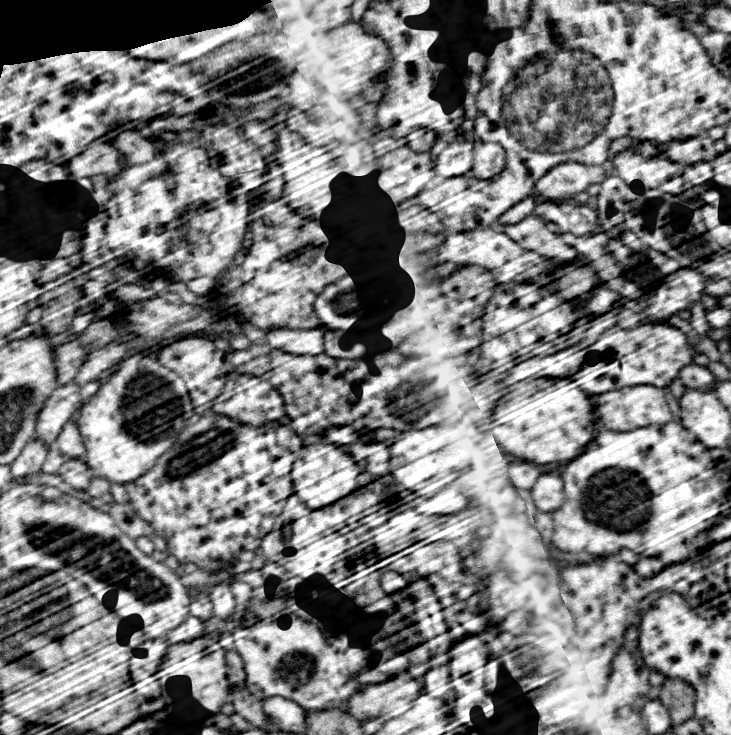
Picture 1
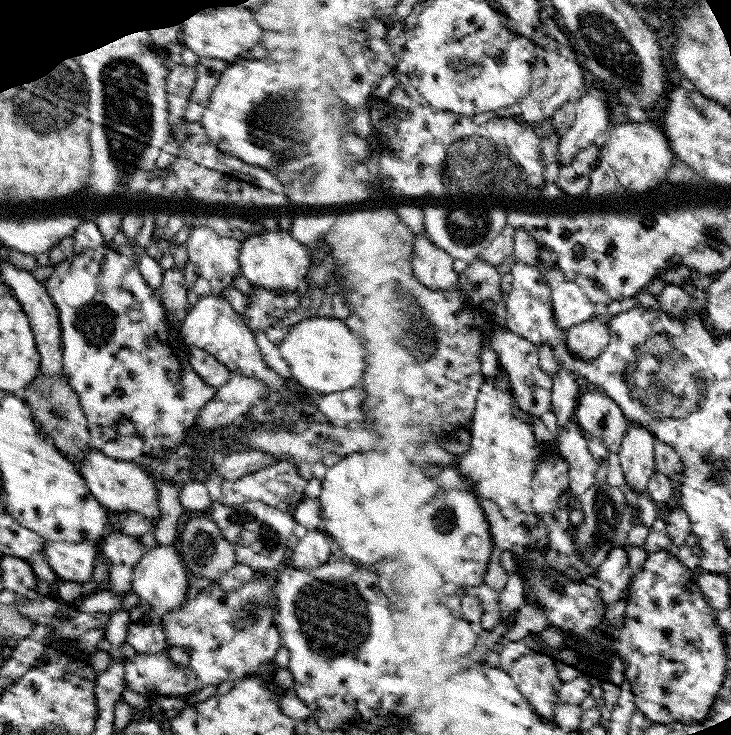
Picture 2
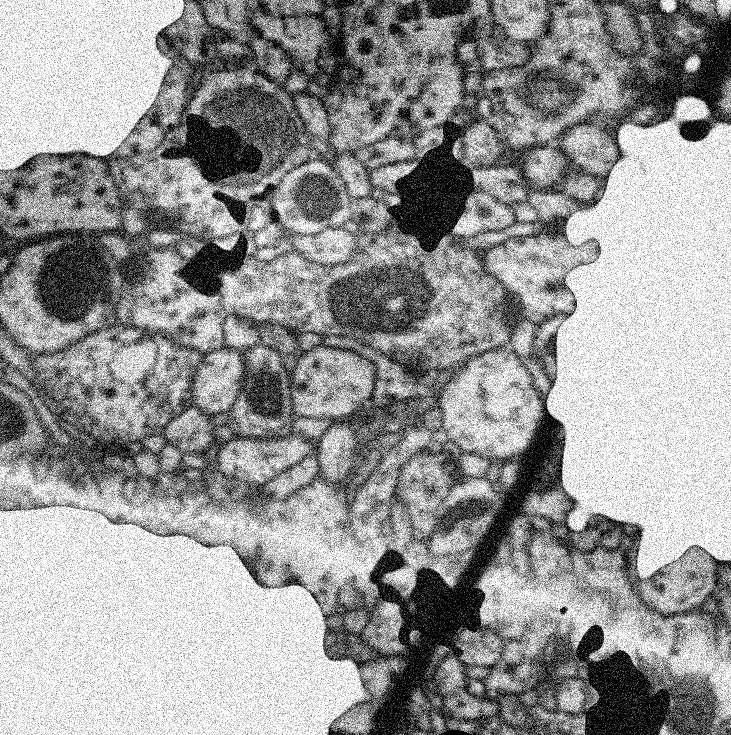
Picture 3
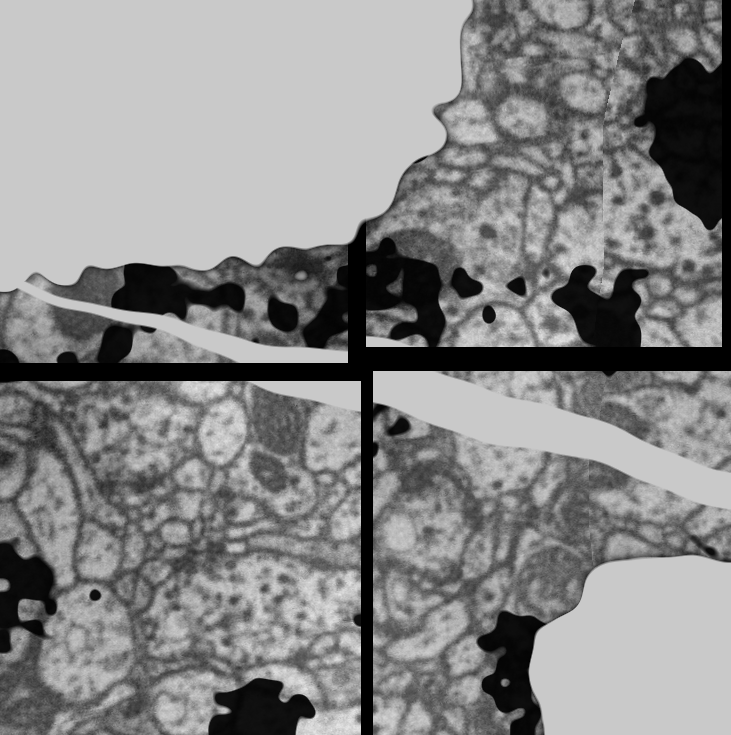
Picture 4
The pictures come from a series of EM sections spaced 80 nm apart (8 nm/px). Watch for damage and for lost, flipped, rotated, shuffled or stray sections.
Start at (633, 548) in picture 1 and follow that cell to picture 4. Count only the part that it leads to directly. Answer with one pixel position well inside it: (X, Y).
(669, 438)

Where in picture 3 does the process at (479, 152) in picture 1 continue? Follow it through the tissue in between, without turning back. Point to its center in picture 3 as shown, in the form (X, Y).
(481, 144)

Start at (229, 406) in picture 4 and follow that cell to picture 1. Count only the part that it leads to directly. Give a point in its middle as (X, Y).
(325, 474)

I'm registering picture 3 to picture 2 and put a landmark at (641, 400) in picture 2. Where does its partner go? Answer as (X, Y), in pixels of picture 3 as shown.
(554, 125)

